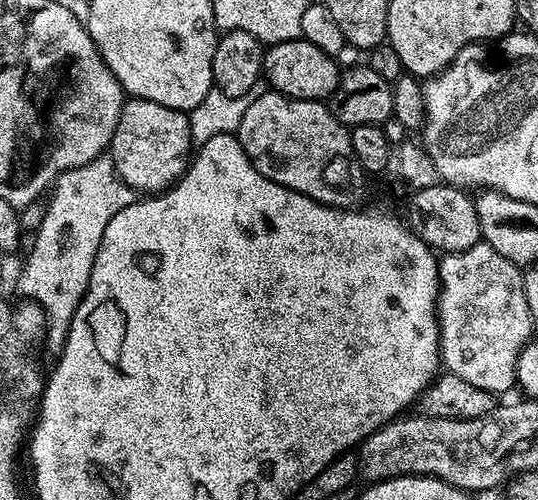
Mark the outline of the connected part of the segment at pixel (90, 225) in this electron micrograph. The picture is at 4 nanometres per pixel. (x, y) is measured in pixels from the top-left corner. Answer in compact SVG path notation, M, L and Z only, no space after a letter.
M109 154L97 156L84 166L76 166L76 170L68 170L54 181L48 196L44 222L35 233L35 245L25 253L22 274L17 277L17 287L26 295L23 297L27 301L39 304L46 315L44 348L51 352L51 357L58 357L66 345L70 323L92 278L92 266L96 262L96 250L100 250L100 238L104 238L104 229L116 214L120 214L120 210L124 210L124 206L134 203L135 199L134 189L120 178L114 160Z

